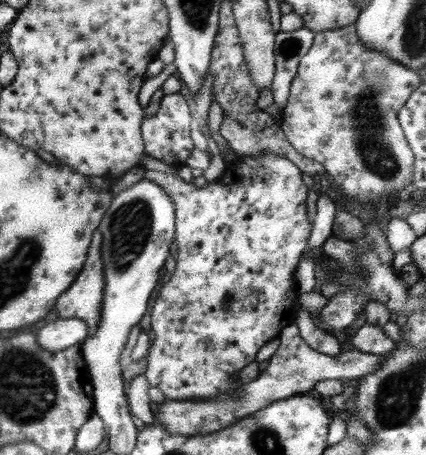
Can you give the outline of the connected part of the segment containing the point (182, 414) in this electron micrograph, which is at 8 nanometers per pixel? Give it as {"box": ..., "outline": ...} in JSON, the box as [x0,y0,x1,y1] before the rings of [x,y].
{"box":[153,323,386,436],"outline":[[[294,323],[282,328],[277,338],[280,345],[276,353],[263,365],[258,378],[243,384],[237,394],[220,396],[212,400],[167,399],[160,403],[156,413],[153,413],[153,420],[158,420],[168,434],[182,434],[182,436],[212,434],[238,422],[240,418],[244,418],[244,415],[262,410],[276,400],[305,394],[322,380],[337,379],[345,383],[359,380],[362,376],[379,370],[380,364],[386,358],[386,355],[365,354],[355,349],[342,352],[336,357],[321,354],[305,344]]]}

